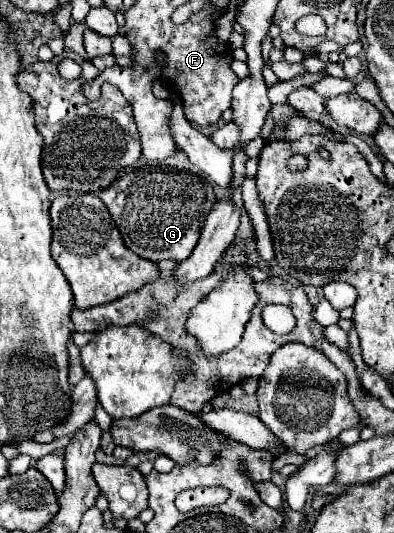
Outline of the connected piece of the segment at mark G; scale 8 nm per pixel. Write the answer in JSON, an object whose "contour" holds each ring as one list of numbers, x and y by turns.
{"contour":[[143,165,137,167,137,173,127,171,117,177,111,189,99,193,99,199,109,209,125,245,133,253,155,263,161,259,173,259,179,263,195,249,203,221,215,203,215,193,211,183,203,183,197,175,191,175,183,169,167,165]]}

